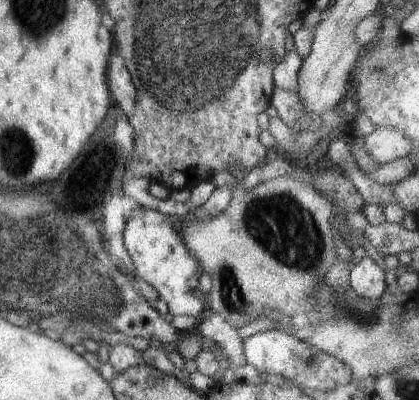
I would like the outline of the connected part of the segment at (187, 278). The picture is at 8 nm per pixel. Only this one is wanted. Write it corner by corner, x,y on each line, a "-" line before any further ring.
137,207
126,219
122,240
126,252
133,260
136,277
154,286
159,298
166,303
170,314
174,317
194,317
198,322
207,307
204,302
192,295
192,290
196,288
203,268
199,260
193,258
191,250
181,237
179,225
184,222
184,215
165,215
157,210

